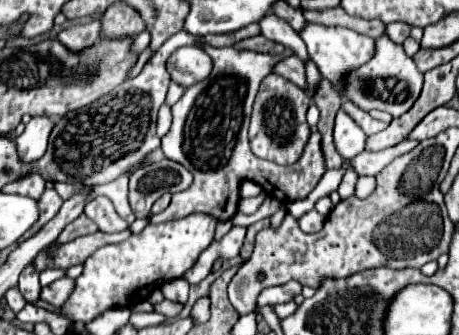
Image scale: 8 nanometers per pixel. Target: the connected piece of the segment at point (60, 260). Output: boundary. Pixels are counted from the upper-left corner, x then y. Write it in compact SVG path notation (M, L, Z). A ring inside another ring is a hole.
M130 230L124 232L116 232L116 234L106 234L106 232L96 232L90 236L80 236L64 246L50 246L46 250L42 250L36 258L34 258L34 266L38 272L42 272L44 268L70 268L74 264L84 264L86 258L90 254L94 254L98 248L106 246L106 244L116 244L122 242L130 236ZM48 252L54 252L54 256L50 256Z

